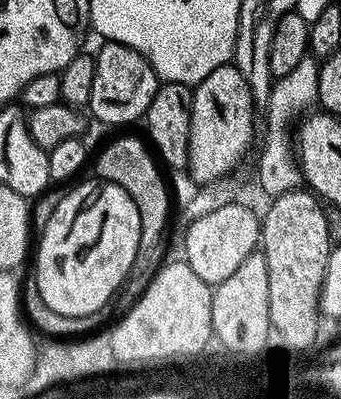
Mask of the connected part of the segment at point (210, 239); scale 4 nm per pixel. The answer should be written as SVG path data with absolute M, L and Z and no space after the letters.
M239 201L231 202L187 223L182 258L190 268L194 268L197 276L202 276L204 282L215 284L226 280L226 276L230 276L238 269L238 264L246 260L246 256L257 253L260 246L261 219L250 207L240 205Z

